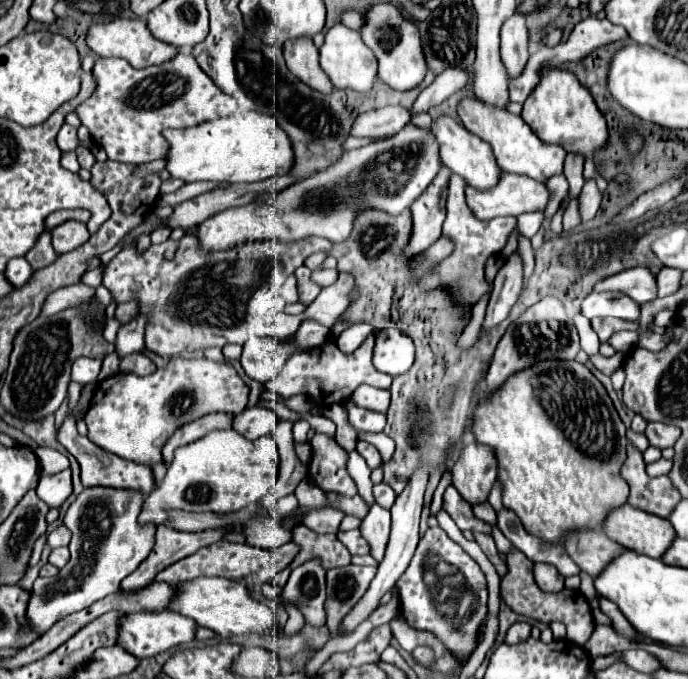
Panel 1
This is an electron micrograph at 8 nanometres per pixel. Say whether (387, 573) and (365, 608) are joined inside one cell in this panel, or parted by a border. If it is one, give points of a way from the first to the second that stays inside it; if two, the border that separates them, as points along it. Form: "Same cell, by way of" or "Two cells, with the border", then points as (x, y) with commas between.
Same cell, by way of (378, 583)

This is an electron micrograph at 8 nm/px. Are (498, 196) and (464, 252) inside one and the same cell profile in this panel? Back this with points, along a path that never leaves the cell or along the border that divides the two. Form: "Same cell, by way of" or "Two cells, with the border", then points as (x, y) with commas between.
Two cells, with the border (467, 185), (465, 189), (466, 202), (469, 203), (472, 212), (480, 220), (486, 221), (493, 220), (497, 217), (508, 216), (517, 217)

